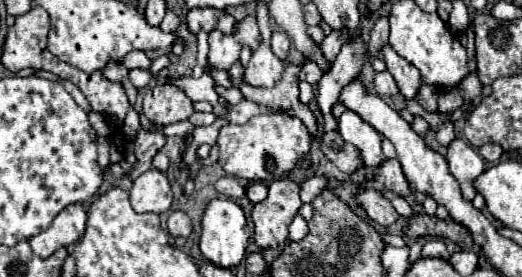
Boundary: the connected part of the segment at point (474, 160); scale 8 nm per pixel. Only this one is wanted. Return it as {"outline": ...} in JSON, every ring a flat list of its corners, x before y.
{"outline":[[455,138,447,146,447,160,449,160,449,170,459,180,461,192,465,200,471,200,476,194,473,180,485,169,485,163,478,151,469,146,468,143]]}

